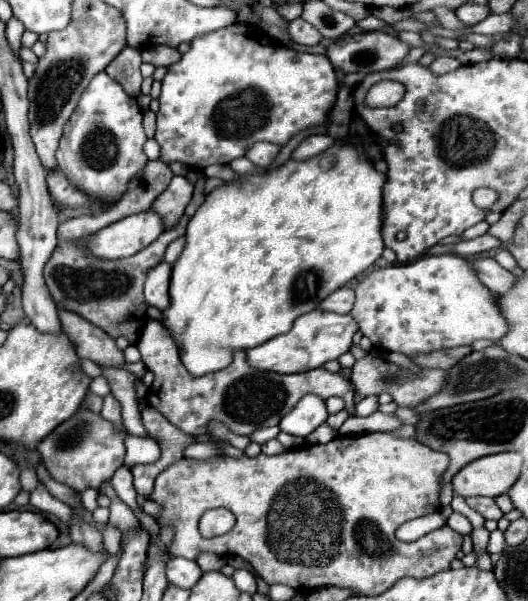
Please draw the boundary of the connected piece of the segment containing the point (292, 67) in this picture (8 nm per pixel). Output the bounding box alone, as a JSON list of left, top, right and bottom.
[156,24,338,170]

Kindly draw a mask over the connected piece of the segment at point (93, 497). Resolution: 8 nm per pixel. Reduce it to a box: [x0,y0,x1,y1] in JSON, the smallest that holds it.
[81,488,99,512]

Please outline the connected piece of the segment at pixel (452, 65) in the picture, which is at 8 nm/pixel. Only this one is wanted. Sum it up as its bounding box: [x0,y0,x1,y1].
[430,56,462,74]

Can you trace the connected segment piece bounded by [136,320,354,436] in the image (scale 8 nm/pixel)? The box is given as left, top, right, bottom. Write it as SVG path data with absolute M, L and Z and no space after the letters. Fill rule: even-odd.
M150 320L138 340L138 350L142 362L154 372L154 382L148 390L148 404L168 418L176 428L190 436L202 436L212 420L222 422L230 432L250 436L252 432L268 426L278 426L280 420L298 404L306 394L316 394L320 398L340 396L346 404L346 412L354 416L354 390L352 384L340 374L332 374L324 368L308 370L302 374L276 374L256 370L248 364L246 352L236 352L230 366L220 372L206 376L192 376L180 362L180 352L168 330L158 322Z

